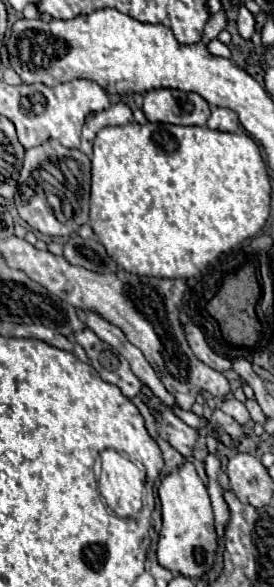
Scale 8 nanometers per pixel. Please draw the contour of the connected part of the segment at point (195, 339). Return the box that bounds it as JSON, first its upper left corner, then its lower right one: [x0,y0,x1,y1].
[183,323,231,371]

